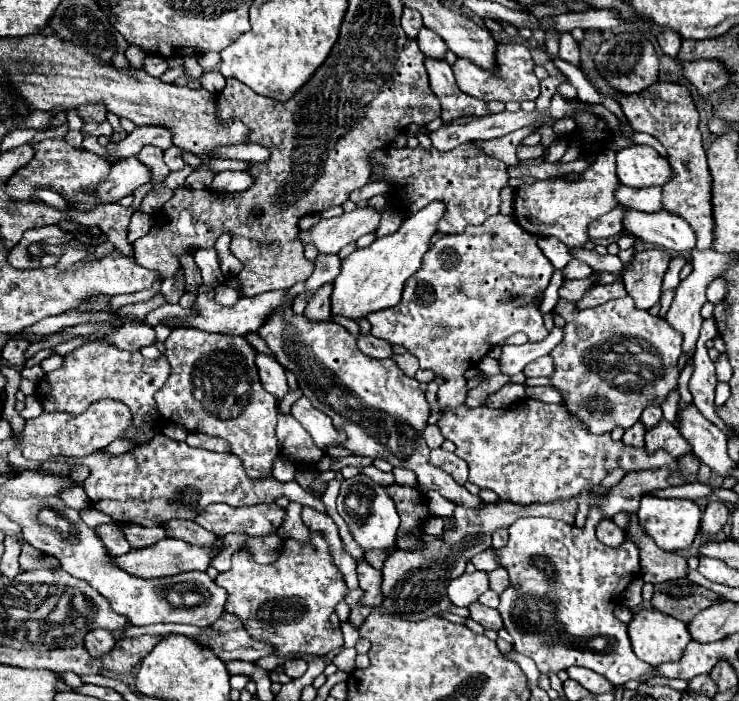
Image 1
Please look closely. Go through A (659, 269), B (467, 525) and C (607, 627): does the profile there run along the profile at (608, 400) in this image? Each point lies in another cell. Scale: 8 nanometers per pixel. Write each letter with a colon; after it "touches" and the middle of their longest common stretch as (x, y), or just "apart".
A: touches (635, 305)
B: apart
C: apart

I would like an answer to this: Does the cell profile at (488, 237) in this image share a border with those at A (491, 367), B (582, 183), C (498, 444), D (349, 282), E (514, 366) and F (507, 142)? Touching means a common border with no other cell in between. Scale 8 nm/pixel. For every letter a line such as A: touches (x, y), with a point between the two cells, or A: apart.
A: touches (480, 359)
B: touches (522, 227)
C: touches (453, 406)
D: touches (401, 295)
E: touches (539, 341)
F: apart

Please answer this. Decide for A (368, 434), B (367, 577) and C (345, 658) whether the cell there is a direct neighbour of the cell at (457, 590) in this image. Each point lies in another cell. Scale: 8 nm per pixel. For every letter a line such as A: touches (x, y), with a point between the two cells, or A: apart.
A: apart
B: apart
C: apart

